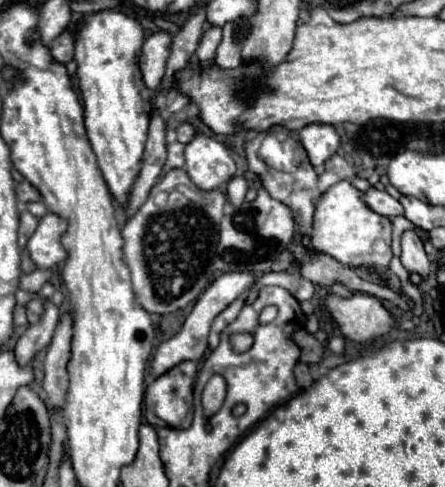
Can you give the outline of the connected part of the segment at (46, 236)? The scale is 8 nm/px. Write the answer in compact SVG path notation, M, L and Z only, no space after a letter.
M54 213L40 219L38 229L28 239L26 251L38 269L50 269L66 259L66 251L60 243L60 235L66 231L66 221Z

